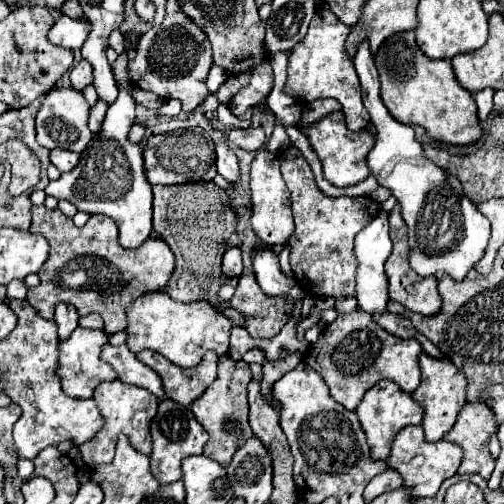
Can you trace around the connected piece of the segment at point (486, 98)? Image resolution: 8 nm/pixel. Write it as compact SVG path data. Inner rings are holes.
M484 88L476 94L476 104L478 104L478 118L480 122L484 122L490 112L494 110L494 102L492 102L492 96L494 96L494 90L492 88Z

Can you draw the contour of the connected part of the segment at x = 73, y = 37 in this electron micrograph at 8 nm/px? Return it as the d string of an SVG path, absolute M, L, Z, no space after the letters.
M60 16L54 26L48 32L48 40L54 46L64 46L68 50L82 48L90 34L90 22L88 20L72 20L68 16Z

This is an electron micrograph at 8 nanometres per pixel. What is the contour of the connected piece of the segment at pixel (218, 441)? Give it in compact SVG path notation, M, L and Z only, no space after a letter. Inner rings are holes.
M220 356L218 378L206 388L206 392L198 400L194 400L190 408L196 420L204 426L204 430L210 436L204 446L204 456L216 460L222 466L230 464L236 448L240 448L240 444L244 444L252 436L252 430L248 424L248 398L246 398L248 396L246 386L250 378L252 378L252 372L248 364L236 362L230 356ZM236 370L240 370L240 376L236 374Z

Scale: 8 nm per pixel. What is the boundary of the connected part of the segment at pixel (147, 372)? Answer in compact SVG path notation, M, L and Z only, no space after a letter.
M106 344L102 348L102 356L100 356L104 362L108 362L116 374L118 374L118 380L124 382L124 384L132 384L132 386L140 386L140 388L146 388L150 390L152 394L156 394L160 400L164 400L164 390L162 390L162 380L160 376L144 366L130 350L126 344L120 344L120 346L110 346Z

